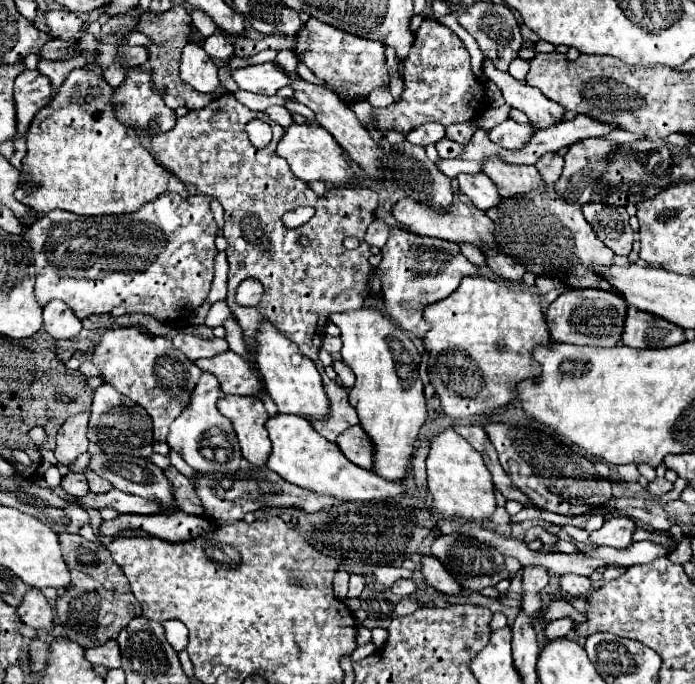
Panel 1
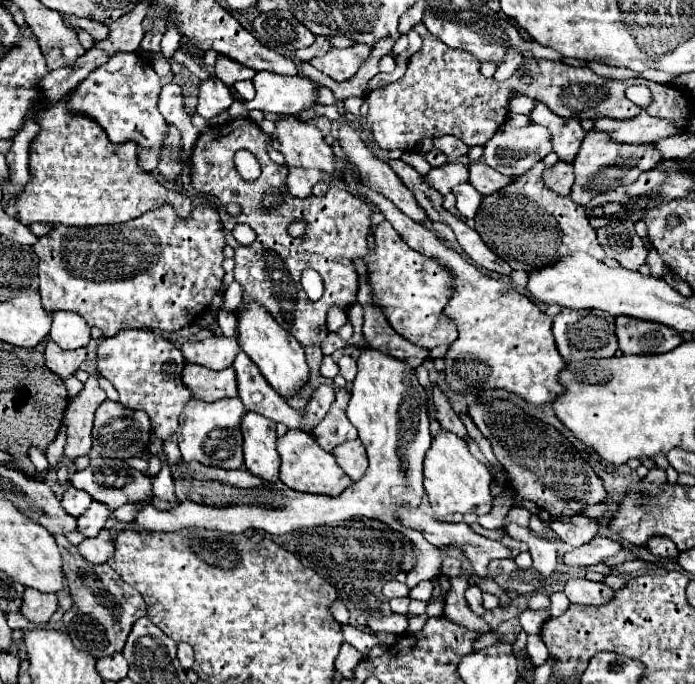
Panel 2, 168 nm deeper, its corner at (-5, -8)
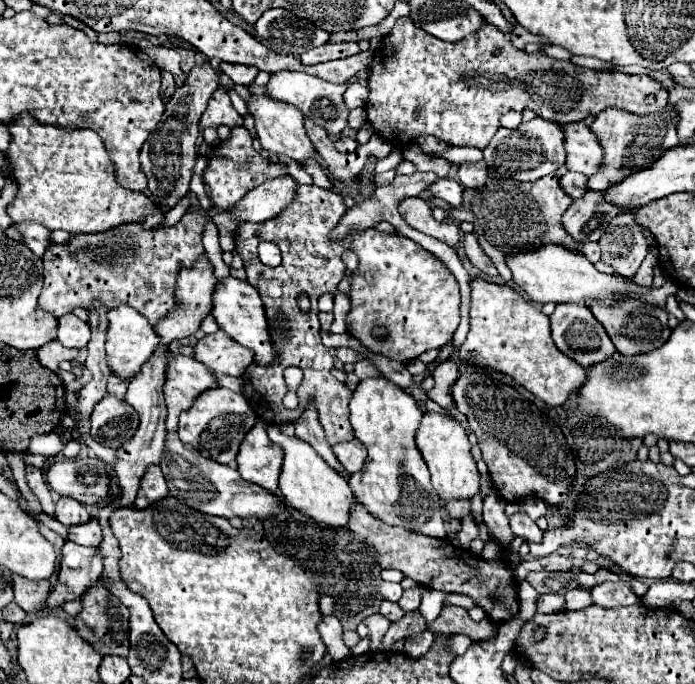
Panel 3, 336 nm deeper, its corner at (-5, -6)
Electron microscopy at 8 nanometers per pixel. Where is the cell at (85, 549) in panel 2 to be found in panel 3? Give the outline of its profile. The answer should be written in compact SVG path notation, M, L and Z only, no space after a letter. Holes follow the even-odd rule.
M65 541L59 581L49 591L45 607L55 609L67 601L79 599L101 577L101 571L103 571L103 557L99 549Z

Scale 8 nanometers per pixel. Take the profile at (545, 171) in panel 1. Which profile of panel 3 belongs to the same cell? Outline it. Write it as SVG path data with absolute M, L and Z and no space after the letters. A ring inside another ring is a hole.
M567 171L561 179L561 189L571 195L573 199L579 199L581 195L585 195L589 189L587 189L587 177L581 175L581 173L575 173L575 171Z

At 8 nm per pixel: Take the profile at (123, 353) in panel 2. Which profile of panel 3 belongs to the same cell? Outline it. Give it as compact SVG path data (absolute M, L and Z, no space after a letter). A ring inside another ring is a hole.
M129 305L111 309L107 313L107 319L109 319L109 329L107 329L107 345L105 347L107 347L109 369L113 373L117 373L121 379L131 379L135 373L139 373L141 365L155 353L155 349L159 347L159 337L155 333L155 329L149 325L149 321L145 317L141 317Z

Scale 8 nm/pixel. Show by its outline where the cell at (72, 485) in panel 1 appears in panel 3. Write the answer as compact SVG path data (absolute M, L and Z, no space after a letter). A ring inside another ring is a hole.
M61 497L57 501L57 521L61 521L65 527L81 525L81 523L87 523L89 519L91 517L83 503L79 503L75 499L67 499L67 497Z

